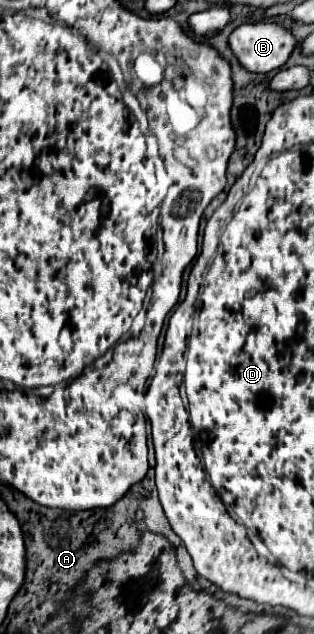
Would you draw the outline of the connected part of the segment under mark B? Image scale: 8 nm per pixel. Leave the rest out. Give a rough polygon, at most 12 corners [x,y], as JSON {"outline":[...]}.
{"outline":[[242,23],[230,35],[252,73],[280,69],[296,37],[280,23]]}

